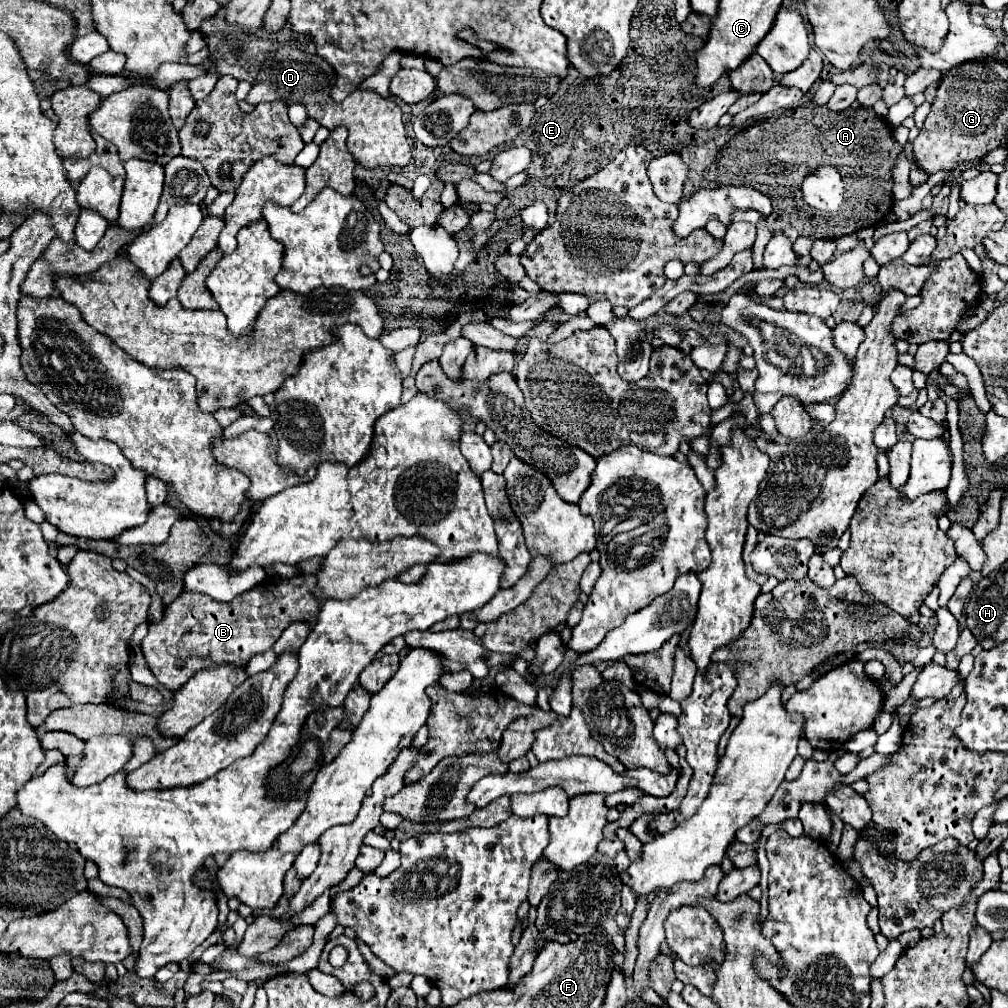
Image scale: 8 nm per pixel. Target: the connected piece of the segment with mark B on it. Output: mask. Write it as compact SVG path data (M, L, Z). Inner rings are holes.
M295 575L291 579L269 579L253 587L253 591L247 591L245 595L239 595L237 599L229 603L219 603L205 593L185 591L169 607L165 607L165 619L161 623L149 625L149 633L141 643L147 665L153 671L155 679L169 691L179 691L191 679L191 675L211 665L227 663L235 667L245 667L253 655L269 651L273 643L279 639L279 635L291 623L313 621L317 617L317 613L323 607L325 597L317 595L315 585L317 585L315 575Z

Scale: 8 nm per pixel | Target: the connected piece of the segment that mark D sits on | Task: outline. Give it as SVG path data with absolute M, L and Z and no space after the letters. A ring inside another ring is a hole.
M295 43L283 45L273 57L265 61L265 67L257 75L257 83L247 95L247 103L265 103L265 101L285 101L285 103L303 103L311 119L327 129L335 129L339 125L349 129L349 151L357 163L365 169L381 169L381 167L405 167L411 161L411 149L407 143L407 133L403 125L401 109L377 95L375 91L353 91L345 97L343 103L335 103L329 95L333 85L333 67L325 63L319 55L305 53L303 47Z

